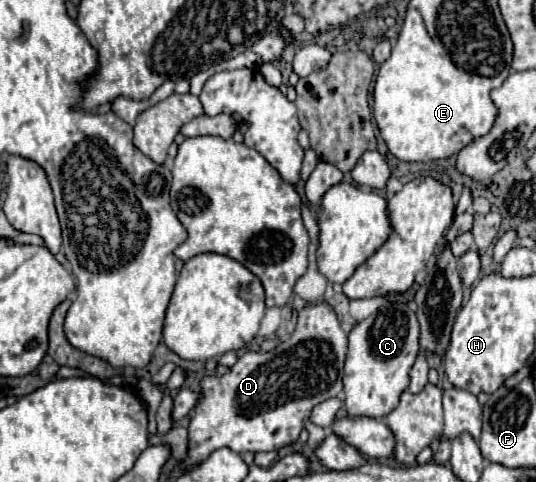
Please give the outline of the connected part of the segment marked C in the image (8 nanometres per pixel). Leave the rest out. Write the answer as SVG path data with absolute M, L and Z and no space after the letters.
M387 303L349 333L345 361L345 405L351 417L383 417L395 409L399 395L407 389L407 375L419 351L419 323L405 303Z

